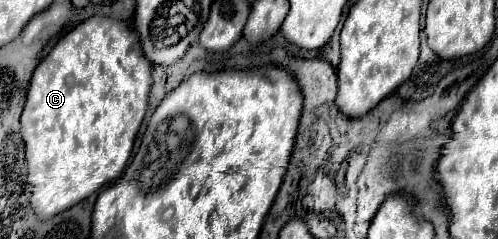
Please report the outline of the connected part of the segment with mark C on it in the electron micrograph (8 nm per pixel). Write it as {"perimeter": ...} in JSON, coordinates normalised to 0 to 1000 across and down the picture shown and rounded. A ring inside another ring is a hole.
{"perimeter":[[[187,67],[151,109],[78,259],[42,477],[42,577],[50,594],[58,745],[70,745],[70,778],[86,787],[78,795],[78,820],[62,837],[62,870],[82,921],[147,870],[203,778],[247,728],[271,569],[295,469],[295,410],[307,343],[303,301],[307,268],[287,234],[271,126],[255,92],[215,67]]]}

